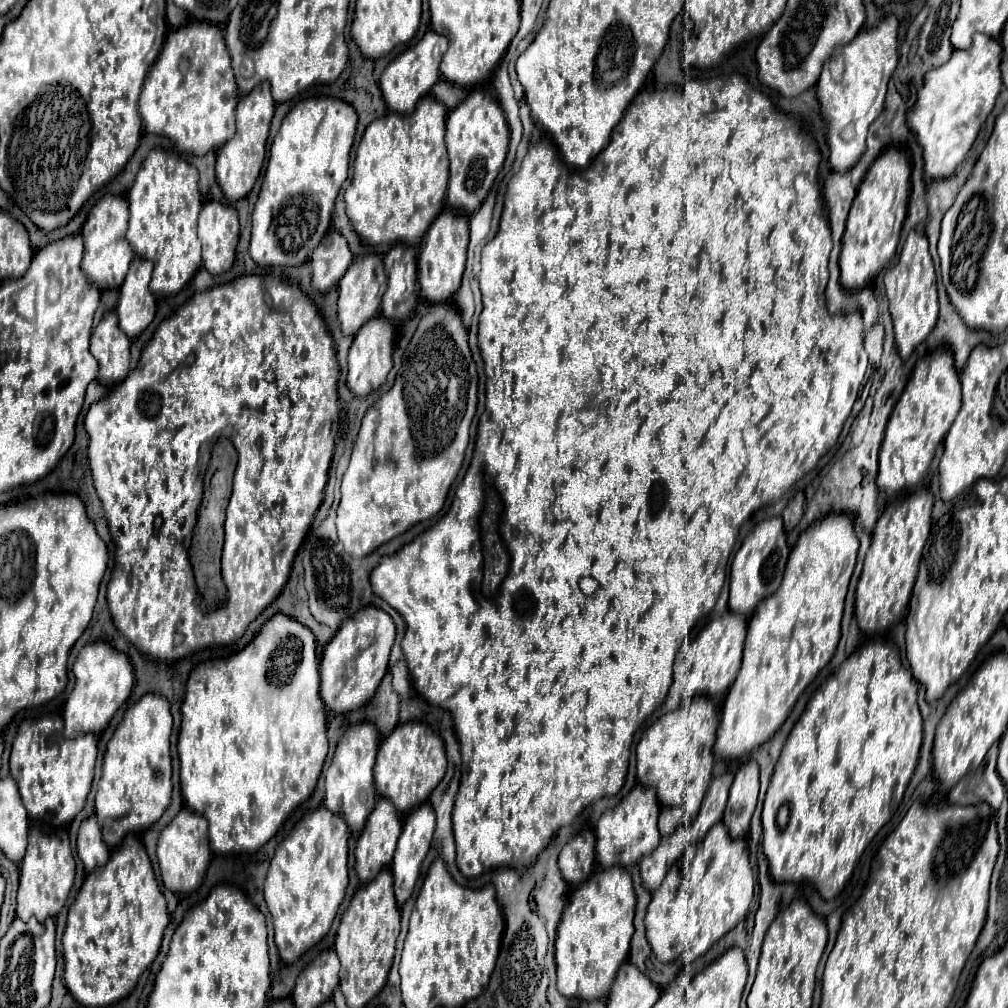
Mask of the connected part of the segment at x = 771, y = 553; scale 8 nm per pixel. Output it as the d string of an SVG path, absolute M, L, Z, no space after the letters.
M770 517L756 525L754 531L750 531L742 541L730 567L730 611L750 617L754 613L754 607L780 587L788 553L790 547L788 543L784 545L784 527L780 517Z

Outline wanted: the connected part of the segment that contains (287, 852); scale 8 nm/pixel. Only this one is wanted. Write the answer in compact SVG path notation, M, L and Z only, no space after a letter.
M318 807L306 813L278 845L266 885L264 899L274 923L276 947L286 963L294 963L306 949L318 943L330 929L348 885L348 825L340 813Z

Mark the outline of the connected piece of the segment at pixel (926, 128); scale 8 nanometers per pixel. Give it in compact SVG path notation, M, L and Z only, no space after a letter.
M974 37L970 49L956 49L950 61L926 75L914 111L908 115L908 125L924 149L924 177L928 181L950 177L970 151L1002 87L1000 57L1002 45L998 39Z

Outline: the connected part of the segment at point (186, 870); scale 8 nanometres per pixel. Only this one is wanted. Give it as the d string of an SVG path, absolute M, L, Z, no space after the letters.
M180 811L170 825L166 825L158 839L158 863L162 871L164 885L174 893L190 893L196 891L202 883L210 861L210 845L208 845L208 821L196 813Z

